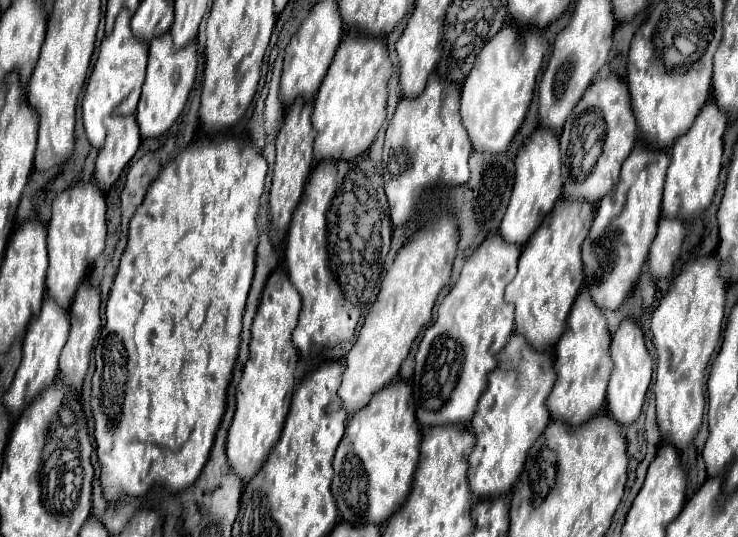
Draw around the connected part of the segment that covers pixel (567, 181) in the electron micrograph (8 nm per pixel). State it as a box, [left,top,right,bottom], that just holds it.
[561,75,637,203]

